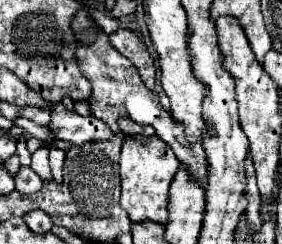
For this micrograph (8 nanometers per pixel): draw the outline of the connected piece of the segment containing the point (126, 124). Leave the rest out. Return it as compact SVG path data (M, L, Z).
M131 118L119 120L119 128L121 128L121 132L125 132L125 134L129 134L129 136L145 136L145 138L155 136L155 128L153 128L153 126L137 124L137 122L133 122Z

